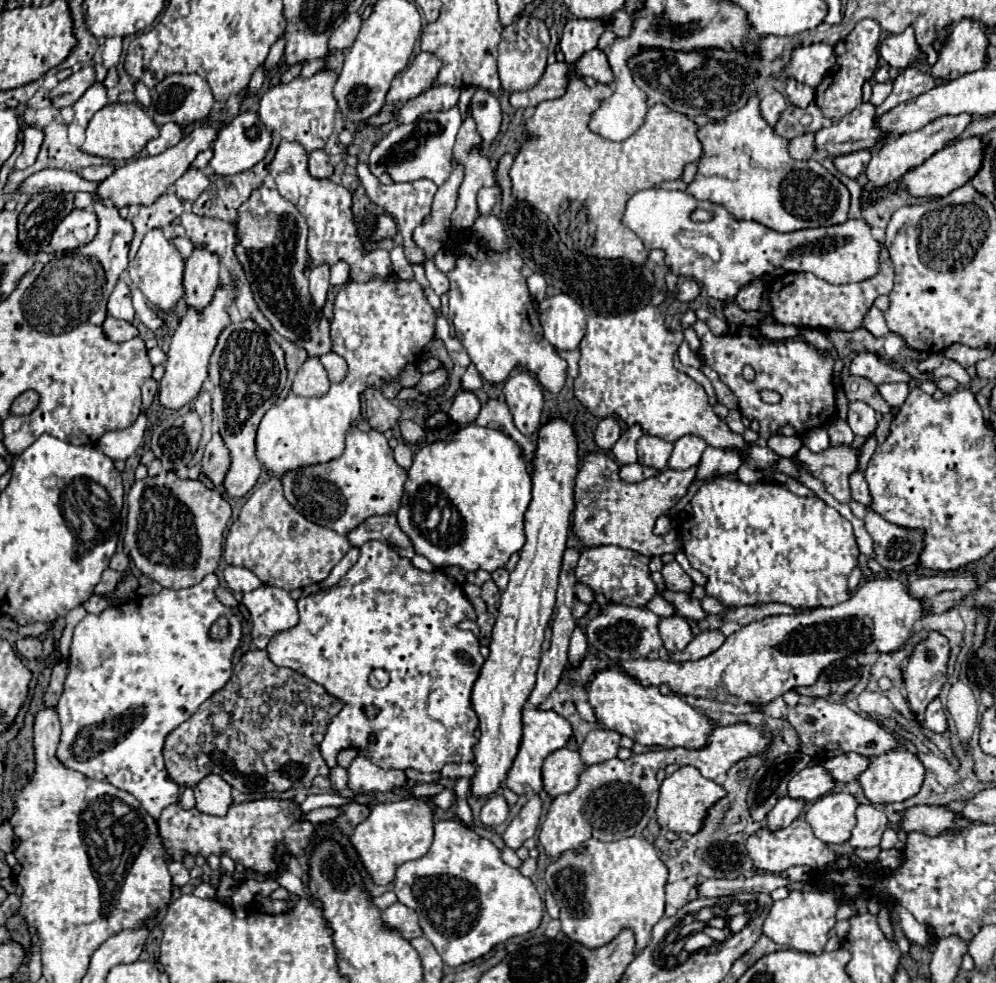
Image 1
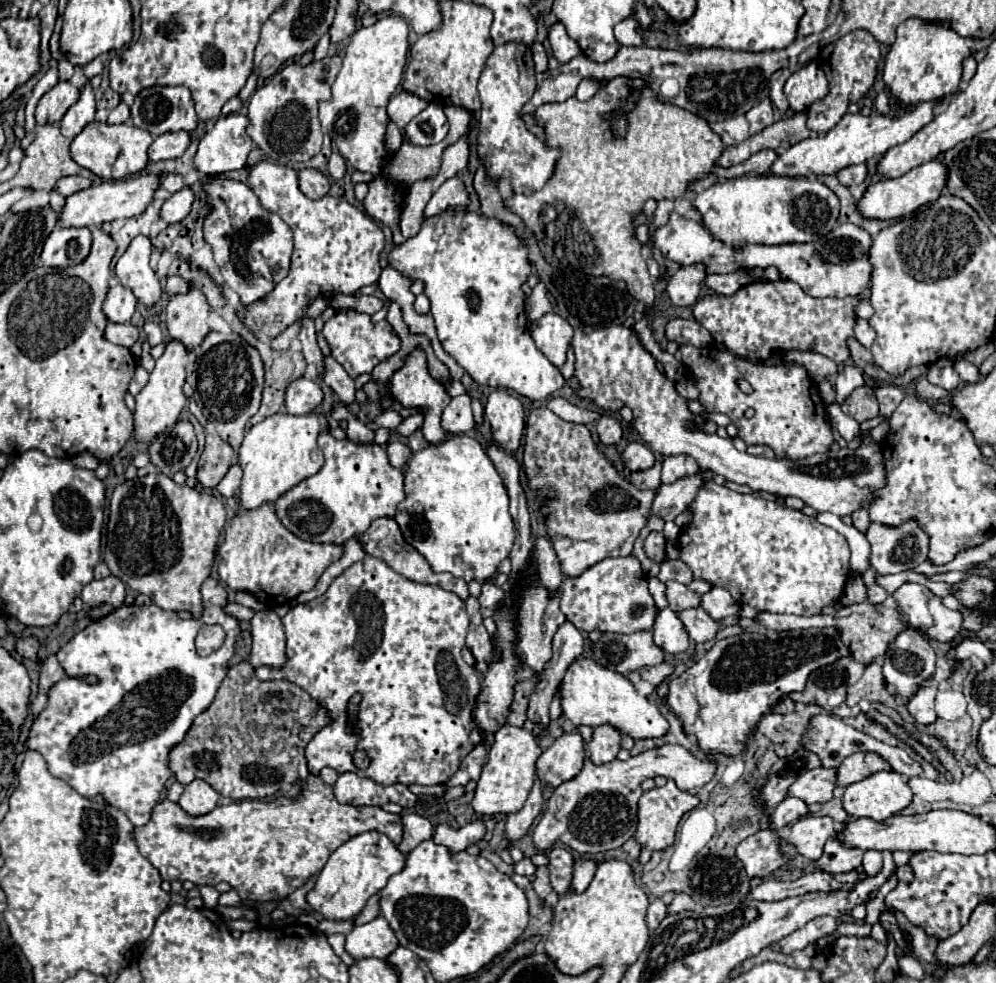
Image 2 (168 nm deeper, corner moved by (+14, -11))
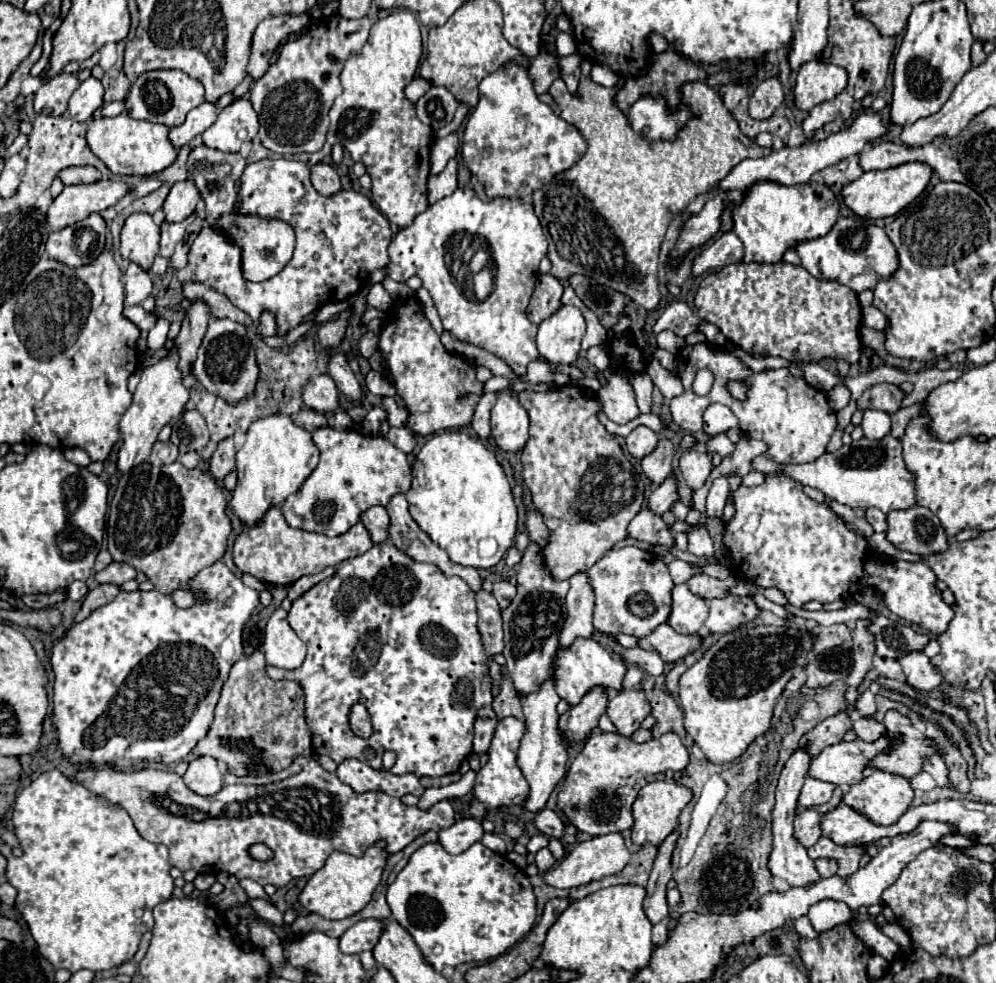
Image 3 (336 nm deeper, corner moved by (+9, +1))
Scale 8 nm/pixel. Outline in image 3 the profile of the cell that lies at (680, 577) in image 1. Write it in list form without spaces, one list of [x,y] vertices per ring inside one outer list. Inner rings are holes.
[[[695,574],[693,578],[687,580],[687,586],[693,594],[711,600],[711,598],[719,598],[719,596],[727,596],[727,588],[735,586],[735,578],[729,576],[727,580],[717,580],[711,578],[707,574]]]

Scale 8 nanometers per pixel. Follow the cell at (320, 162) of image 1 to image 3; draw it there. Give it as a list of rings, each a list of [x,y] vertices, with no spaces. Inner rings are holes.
[[[323,162],[311,166],[311,184],[323,196],[331,196],[341,190],[341,182],[339,182],[335,168],[329,164],[323,164]]]

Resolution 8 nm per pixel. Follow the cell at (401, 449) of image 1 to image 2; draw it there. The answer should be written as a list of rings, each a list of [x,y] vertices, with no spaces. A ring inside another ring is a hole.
[[[390,442],[386,446],[386,452],[388,452],[388,460],[394,468],[402,468],[406,464],[406,460],[410,458],[410,454],[412,454],[412,450],[402,442]]]

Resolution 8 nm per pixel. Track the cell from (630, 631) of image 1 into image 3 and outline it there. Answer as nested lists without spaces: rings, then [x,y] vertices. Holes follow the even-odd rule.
[[[661,624],[651,634],[639,638],[639,648],[657,652],[663,658],[663,662],[677,662],[699,646],[701,646],[699,636],[677,634],[669,624]]]

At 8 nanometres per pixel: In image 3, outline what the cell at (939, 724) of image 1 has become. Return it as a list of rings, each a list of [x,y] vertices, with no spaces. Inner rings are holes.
[[[911,652],[911,656],[901,658],[899,664],[907,676],[907,684],[919,692],[933,692],[943,684],[943,674],[923,652]]]

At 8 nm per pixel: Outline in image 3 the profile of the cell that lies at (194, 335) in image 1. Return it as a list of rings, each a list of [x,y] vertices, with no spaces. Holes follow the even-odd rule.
[[[171,346],[169,354],[163,360],[141,372],[141,382],[137,384],[137,390],[133,394],[133,404],[119,422],[123,446],[119,450],[117,468],[121,472],[129,472],[133,466],[147,460],[147,456],[151,454],[151,446],[157,440],[157,434],[165,424],[169,424],[173,418],[179,418],[183,414],[187,400],[189,400],[189,390],[183,386],[183,374],[179,370],[179,348]]]

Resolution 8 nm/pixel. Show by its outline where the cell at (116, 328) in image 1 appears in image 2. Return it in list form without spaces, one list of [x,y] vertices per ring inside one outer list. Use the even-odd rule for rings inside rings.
[[[126,322],[126,324],[108,324],[108,328],[106,328],[106,338],[110,342],[126,346],[126,348],[130,348],[138,340],[138,336],[140,336],[138,328],[130,322]]]

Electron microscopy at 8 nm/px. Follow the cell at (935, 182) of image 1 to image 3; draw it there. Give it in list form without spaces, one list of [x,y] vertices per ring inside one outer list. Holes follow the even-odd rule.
[[[907,162],[895,168],[887,168],[887,170],[873,170],[873,172],[865,172],[861,178],[857,178],[855,182],[849,182],[841,196],[843,202],[857,214],[863,218],[887,218],[887,216],[895,216],[899,210],[903,210],[907,204],[911,204],[929,184],[933,176],[933,168],[929,164],[923,162]]]

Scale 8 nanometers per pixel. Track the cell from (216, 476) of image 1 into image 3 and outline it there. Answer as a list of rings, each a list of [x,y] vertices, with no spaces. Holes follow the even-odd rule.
[[[225,438],[217,444],[217,450],[209,460],[209,470],[217,480],[223,480],[233,468],[235,468],[235,444],[233,438]]]

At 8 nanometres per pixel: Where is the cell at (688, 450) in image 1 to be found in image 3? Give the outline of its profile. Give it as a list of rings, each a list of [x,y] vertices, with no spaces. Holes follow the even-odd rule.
[[[693,448],[683,450],[683,454],[679,458],[679,472],[691,490],[701,488],[705,484],[705,480],[709,478],[711,470],[713,470],[713,464],[705,452],[699,452]]]

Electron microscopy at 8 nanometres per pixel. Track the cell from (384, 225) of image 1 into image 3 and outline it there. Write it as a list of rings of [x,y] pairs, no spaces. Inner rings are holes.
[[[277,158],[277,160],[259,160],[253,164],[247,164],[247,168],[241,176],[239,212],[259,214],[263,218],[279,216],[281,220],[287,220],[297,234],[297,246],[295,246],[291,262],[277,276],[273,276],[265,282],[257,282],[257,284],[247,282],[241,276],[241,252],[239,252],[239,248],[235,244],[231,244],[227,240],[227,236],[223,236],[223,232],[213,230],[213,228],[203,228],[201,234],[197,236],[197,240],[193,242],[193,248],[189,250],[189,268],[193,270],[191,280],[201,282],[217,292],[223,292],[231,300],[231,304],[235,304],[237,308],[241,308],[245,314],[251,316],[253,324],[259,324],[259,316],[263,310],[271,310],[277,318],[277,326],[279,326],[281,334],[299,326],[311,310],[323,306],[325,302],[347,300],[359,288],[365,286],[365,280],[369,278],[369,274],[373,270],[385,268],[389,264],[387,246],[389,246],[391,236],[393,236],[393,232],[389,228],[389,220],[377,208],[373,208],[373,202],[367,196],[363,196],[361,192],[341,190],[333,196],[319,194],[311,186],[309,166],[303,162]]]

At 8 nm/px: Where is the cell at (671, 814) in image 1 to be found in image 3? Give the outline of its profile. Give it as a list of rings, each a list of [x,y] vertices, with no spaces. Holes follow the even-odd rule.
[[[655,780],[655,782],[649,782],[645,788],[641,788],[641,792],[633,804],[633,818],[635,818],[635,824],[631,828],[633,842],[639,846],[643,846],[643,842],[661,844],[677,828],[679,814],[691,798],[693,798],[693,792],[687,786],[681,786],[677,782]]]

